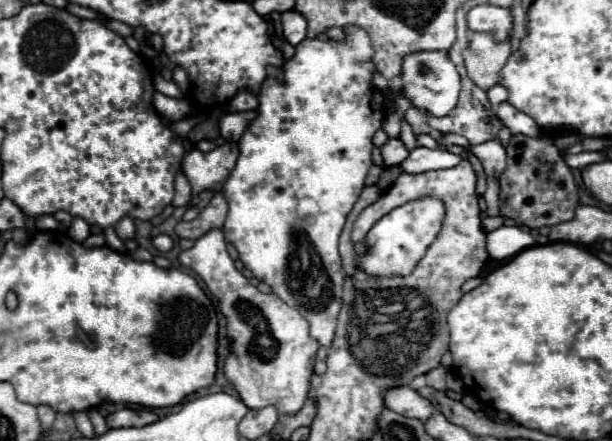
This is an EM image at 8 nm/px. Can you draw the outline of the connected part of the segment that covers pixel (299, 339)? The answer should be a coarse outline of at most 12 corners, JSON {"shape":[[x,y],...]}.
{"shape":[[222,229],[178,255],[228,317],[224,375],[250,409],[302,409],[318,341],[260,293]]}

